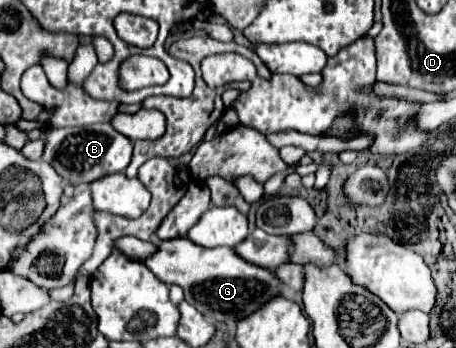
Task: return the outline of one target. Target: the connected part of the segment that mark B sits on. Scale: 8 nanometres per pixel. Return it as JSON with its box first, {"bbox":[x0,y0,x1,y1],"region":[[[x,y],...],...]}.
{"bbox":[41,124,133,184],"region":[[[91,124],[81,128],[53,128],[45,134],[45,150],[41,160],[51,164],[67,184],[91,184],[113,172],[123,172],[131,162],[133,142],[123,138],[111,124]]]}

